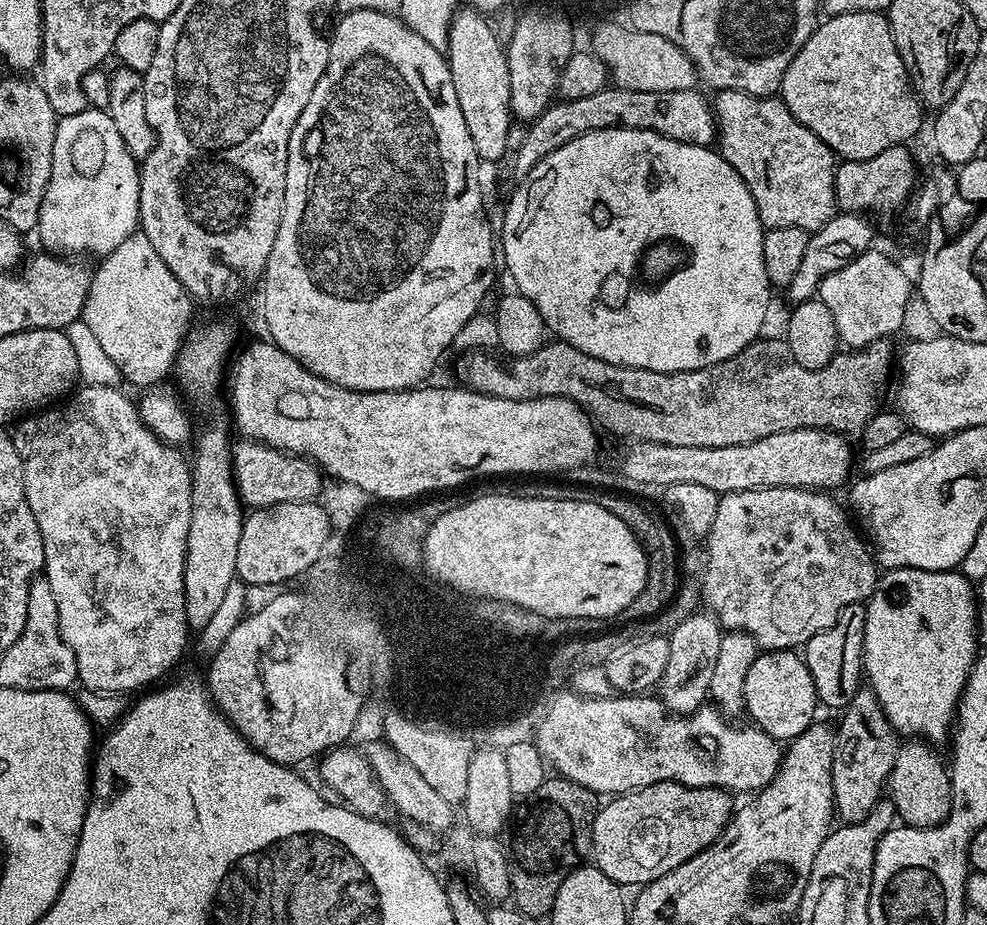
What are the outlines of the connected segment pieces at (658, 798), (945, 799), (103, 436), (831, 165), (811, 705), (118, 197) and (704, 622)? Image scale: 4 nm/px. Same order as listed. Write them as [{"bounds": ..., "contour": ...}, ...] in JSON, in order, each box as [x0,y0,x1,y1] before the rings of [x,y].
[{"bounds":[590,782,734,886],"contour":[[[654,782],[654,786],[621,792],[609,800],[594,818],[590,860],[621,886],[643,886],[670,874],[709,848],[724,833],[734,811],[733,797],[723,788],[695,788],[678,782]]]},{"bounds":[886,738,954,828],"contour":[[[912,738],[901,743],[898,754],[894,758],[894,766],[888,776],[886,788],[896,807],[897,817],[907,827],[933,828],[950,814],[954,780],[945,761],[943,764],[936,752],[939,751],[933,745],[919,738]]]},{"bounds":[14,384,192,694],"contour":[[[90,384],[81,387],[79,390],[73,391],[63,402],[57,403],[55,406],[49,407],[47,410],[41,410],[35,414],[29,414],[15,425],[14,439],[16,441],[16,449],[22,458],[22,470],[24,471],[24,485],[26,486],[26,502],[30,502],[30,510],[34,514],[34,522],[38,522],[38,530],[42,534],[42,550],[44,551],[44,571],[43,579],[50,582],[50,590],[54,593],[54,603],[58,605],[58,630],[62,634],[62,638],[66,642],[66,646],[70,646],[70,650],[74,650],[74,662],[76,663],[76,674],[79,683],[84,688],[90,690],[98,690],[99,692],[123,692],[132,694],[135,688],[139,690],[147,689],[149,686],[155,685],[157,682],[163,681],[168,671],[175,666],[180,660],[180,655],[184,652],[184,647],[188,644],[188,635],[190,629],[186,622],[186,594],[184,593],[184,563],[186,562],[186,538],[190,534],[190,514],[192,513],[192,470],[189,461],[184,460],[184,456],[179,447],[166,444],[155,436],[151,430],[142,422],[140,417],[140,409],[135,399],[131,400],[124,392],[119,392],[119,387],[98,386]]]},{"bounds":[714,90,837,234],"contour":[[[719,90],[714,96],[718,151],[734,166],[734,170],[746,182],[758,210],[758,218],[765,229],[778,226],[798,226],[809,234],[817,232],[832,216],[837,215],[836,206],[836,153],[818,138],[790,110],[784,101],[771,96],[755,96],[742,90]]]},{"bounds":[744,648,818,742],"contour":[[[783,648],[777,652],[761,651],[754,658],[750,670],[746,673],[744,690],[744,712],[752,715],[751,723],[775,740],[787,742],[802,734],[817,719],[818,701],[814,690],[814,678],[810,678],[810,670],[806,666],[803,655],[799,651]]]},{"bounds":[35,110,140,258],"contour":[[[87,110],[88,112],[72,112],[69,116],[61,115],[56,122],[56,141],[54,142],[54,162],[52,163],[52,177],[50,182],[46,186],[46,194],[42,198],[42,206],[40,207],[40,213],[38,214],[38,222],[35,226],[35,231],[40,232],[40,240],[45,244],[47,251],[52,254],[71,254],[76,258],[88,258],[84,256],[97,256],[97,258],[103,258],[110,252],[120,246],[126,238],[133,232],[137,231],[140,222],[140,168],[138,167],[138,161],[130,154],[130,150],[126,150],[126,142],[122,142],[122,137],[118,135],[118,129],[115,128],[114,122],[108,117],[107,111],[104,110]]]},{"bounds":[658,611,722,716],"contour":[[[699,611],[686,617],[670,632],[670,658],[666,661],[666,670],[662,670],[658,685],[658,699],[668,707],[669,712],[678,716],[696,712],[709,699],[710,677],[714,674],[714,662],[718,659],[722,635],[720,623],[707,611]]]}]

